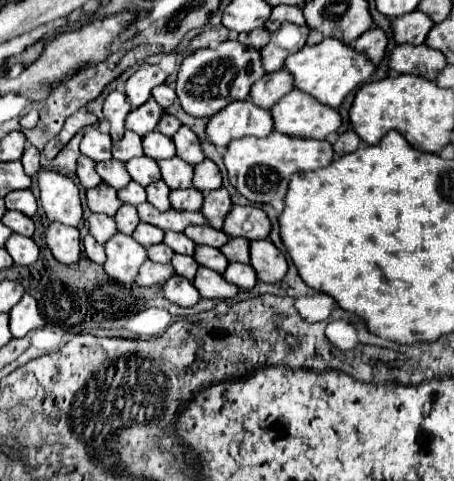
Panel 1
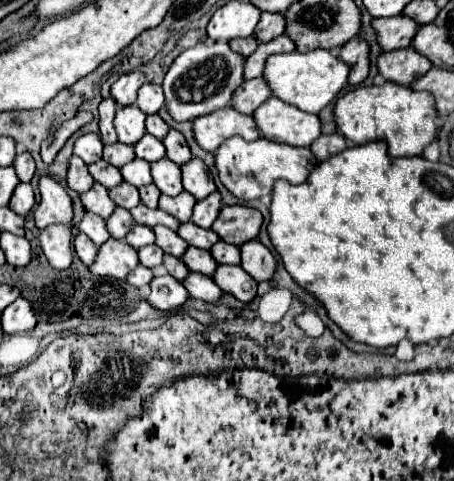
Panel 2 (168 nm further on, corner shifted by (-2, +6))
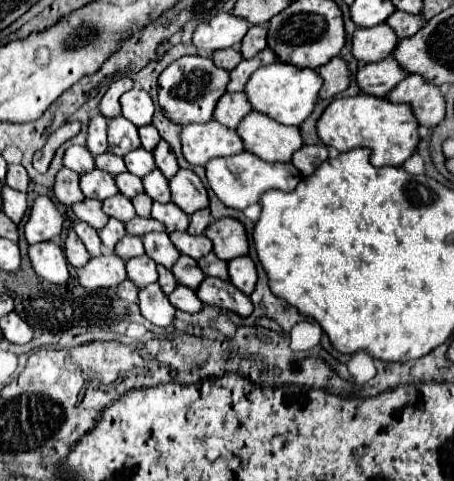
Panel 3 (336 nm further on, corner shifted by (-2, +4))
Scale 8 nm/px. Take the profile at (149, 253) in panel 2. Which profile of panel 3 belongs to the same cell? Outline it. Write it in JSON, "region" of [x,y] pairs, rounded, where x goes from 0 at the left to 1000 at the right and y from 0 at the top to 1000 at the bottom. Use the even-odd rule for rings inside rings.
{"region":[[[324,530],[284,538],[284,543],[275,547],[275,559],[280,559],[280,580],[284,580],[289,588],[297,588],[297,597],[306,597],[306,601],[315,601],[315,597],[324,597],[328,588],[341,588],[341,584],[346,584],[341,547],[337,547],[333,538],[324,538]]]}

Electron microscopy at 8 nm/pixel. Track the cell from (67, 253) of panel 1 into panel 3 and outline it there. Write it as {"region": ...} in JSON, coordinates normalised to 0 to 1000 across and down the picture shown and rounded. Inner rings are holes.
{"region":[[[95,501],[64,514],[73,563],[104,588],[139,593],[152,580],[152,555],[139,518],[117,501]]]}

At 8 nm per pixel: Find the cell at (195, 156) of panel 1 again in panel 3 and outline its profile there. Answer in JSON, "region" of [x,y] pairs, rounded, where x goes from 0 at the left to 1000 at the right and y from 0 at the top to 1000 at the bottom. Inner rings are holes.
{"region":[[[355,293],[355,297],[341,306],[337,326],[341,326],[341,347],[346,347],[368,372],[377,372],[377,368],[394,356],[390,331],[385,331],[385,322],[377,318],[377,310],[372,310],[372,301],[368,301],[363,293]]]}

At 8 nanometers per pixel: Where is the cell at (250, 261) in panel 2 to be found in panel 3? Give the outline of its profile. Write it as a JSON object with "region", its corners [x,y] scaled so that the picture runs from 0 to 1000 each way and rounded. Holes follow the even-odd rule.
{"region":[[[540,530],[540,534],[513,538],[500,555],[504,555],[504,584],[509,584],[509,593],[518,593],[540,613],[553,613],[553,605],[562,601],[562,584],[566,584],[562,547]]]}

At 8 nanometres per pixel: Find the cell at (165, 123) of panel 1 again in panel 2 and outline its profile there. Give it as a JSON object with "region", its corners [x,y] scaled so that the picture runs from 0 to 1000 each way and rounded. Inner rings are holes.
{"region":[[[341,235],[341,239],[328,239],[324,252],[319,252],[319,264],[324,264],[324,277],[333,277],[337,285],[346,289],[359,289],[368,277],[372,277],[372,260]]]}

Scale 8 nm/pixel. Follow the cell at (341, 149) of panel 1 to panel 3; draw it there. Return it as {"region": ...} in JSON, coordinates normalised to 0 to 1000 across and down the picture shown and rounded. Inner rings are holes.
{"region":[[[667,301],[659,314],[650,314],[641,339],[663,356],[663,364],[685,364],[703,339],[720,335],[720,306],[716,301]]]}

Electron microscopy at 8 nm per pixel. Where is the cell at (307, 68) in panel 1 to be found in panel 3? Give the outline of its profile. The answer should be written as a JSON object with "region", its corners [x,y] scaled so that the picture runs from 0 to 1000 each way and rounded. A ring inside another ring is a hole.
{"region":[[[619,127],[566,143],[540,177],[540,193],[544,193],[544,210],[553,214],[553,227],[606,247],[610,256],[650,260],[650,264],[663,260],[685,239],[703,185],[707,185],[707,160],[698,156],[698,148],[654,143]]]}

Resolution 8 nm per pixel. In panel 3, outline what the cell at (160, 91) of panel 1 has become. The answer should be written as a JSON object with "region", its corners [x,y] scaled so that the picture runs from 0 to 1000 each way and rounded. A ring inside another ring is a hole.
{"region":[[[293,181],[289,189],[280,189],[262,206],[262,214],[267,214],[267,239],[275,247],[284,247],[297,264],[315,264],[315,260],[333,256],[341,218],[337,218],[333,202],[315,185]]]}

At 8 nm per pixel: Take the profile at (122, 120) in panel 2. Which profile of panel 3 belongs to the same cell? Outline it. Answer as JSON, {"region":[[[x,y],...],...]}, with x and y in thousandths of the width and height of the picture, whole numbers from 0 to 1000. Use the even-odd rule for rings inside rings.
{"region":[[[271,243],[240,247],[236,285],[240,285],[240,318],[262,322],[262,326],[275,326],[284,314],[306,306],[302,268],[289,260],[289,252]]]}

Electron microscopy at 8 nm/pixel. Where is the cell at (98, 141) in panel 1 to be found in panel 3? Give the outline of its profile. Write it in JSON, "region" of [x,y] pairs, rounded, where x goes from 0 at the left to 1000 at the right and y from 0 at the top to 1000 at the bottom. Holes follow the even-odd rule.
{"region":[[[161,301],[143,314],[139,322],[139,343],[156,356],[170,356],[174,364],[192,360],[192,356],[205,356],[209,351],[209,339],[205,339],[205,326],[196,322],[192,306],[174,306],[174,301]]]}

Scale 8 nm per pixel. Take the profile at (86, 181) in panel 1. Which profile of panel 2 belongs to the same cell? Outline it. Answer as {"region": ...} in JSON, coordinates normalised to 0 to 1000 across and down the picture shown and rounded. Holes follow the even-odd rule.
{"region":[[[156,326],[152,335],[152,360],[148,360],[148,385],[174,401],[187,401],[192,393],[200,393],[200,385],[209,380],[209,372],[200,368],[200,360],[192,360],[192,339],[178,326]]]}

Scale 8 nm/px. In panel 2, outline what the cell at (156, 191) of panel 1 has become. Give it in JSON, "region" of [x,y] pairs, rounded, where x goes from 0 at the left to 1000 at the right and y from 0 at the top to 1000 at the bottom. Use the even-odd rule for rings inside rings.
{"region":[[[333,380],[333,385],[315,385],[315,393],[306,393],[306,405],[311,405],[311,418],[324,426],[324,430],[333,430],[333,435],[341,435],[346,426],[350,426],[350,393],[346,393],[346,385],[341,380]]]}

